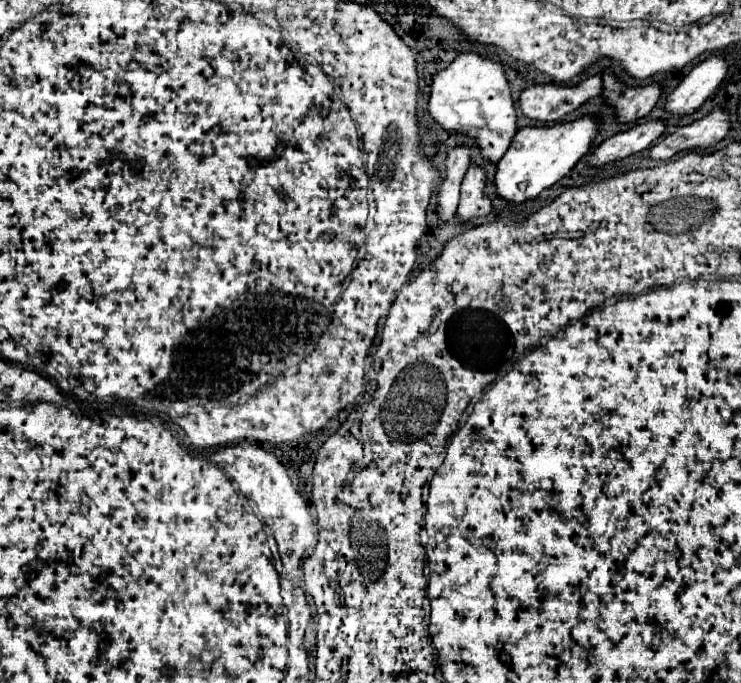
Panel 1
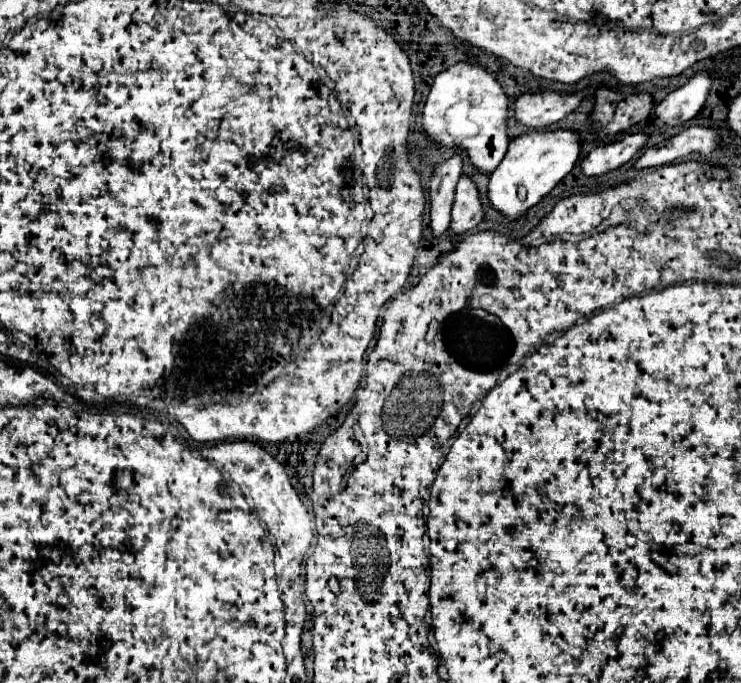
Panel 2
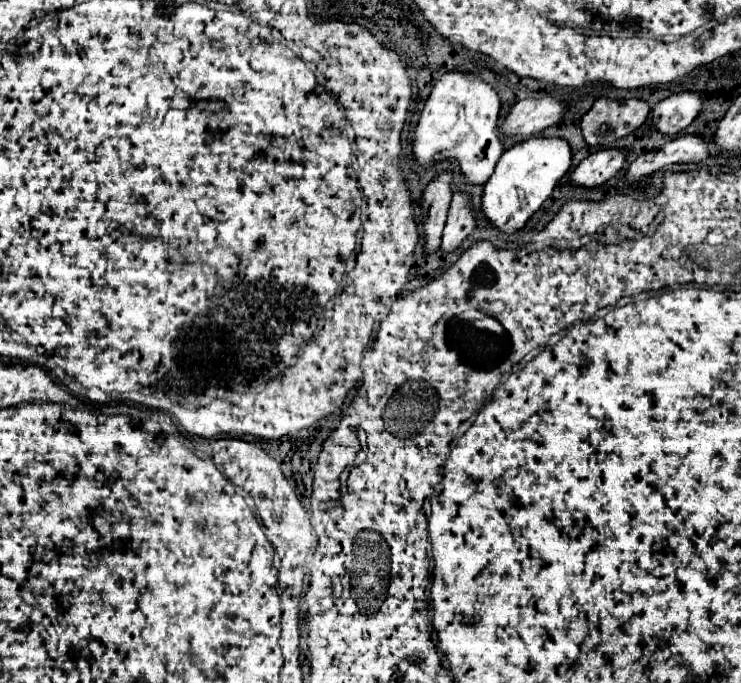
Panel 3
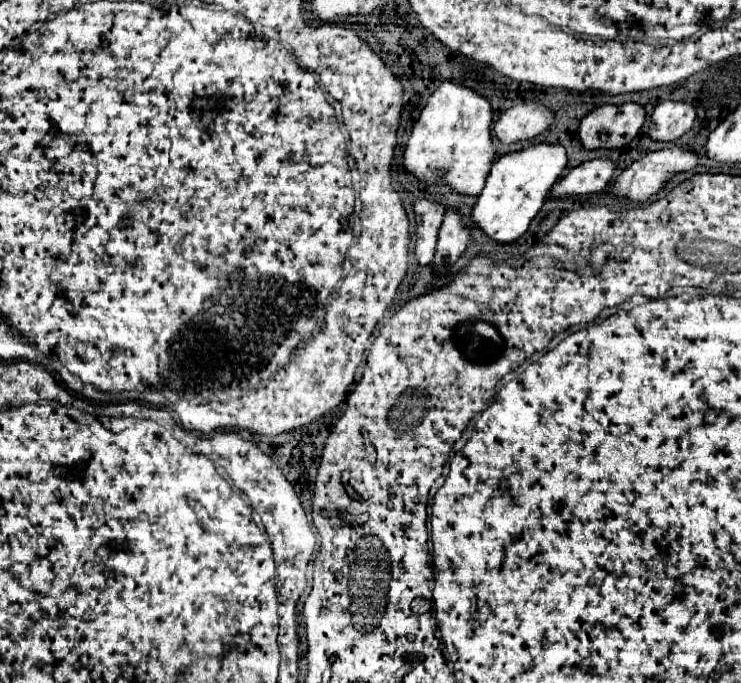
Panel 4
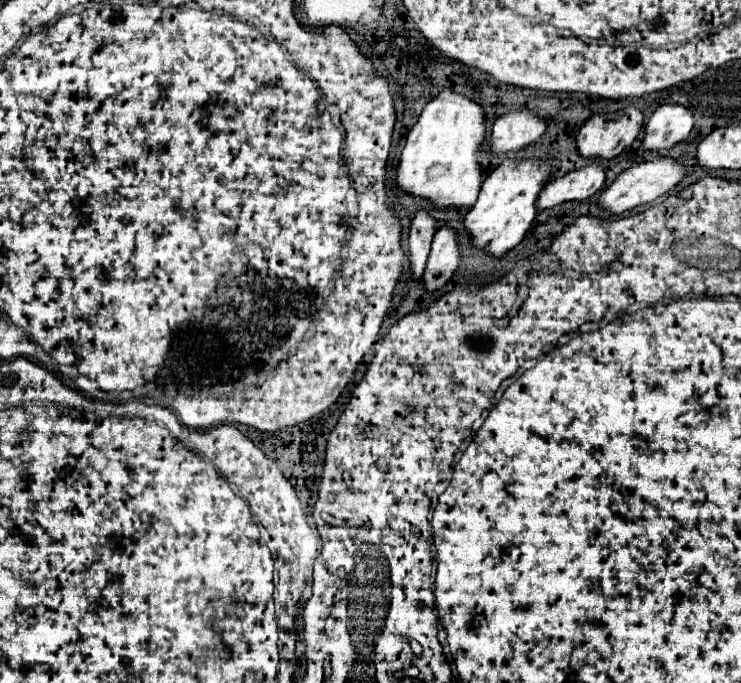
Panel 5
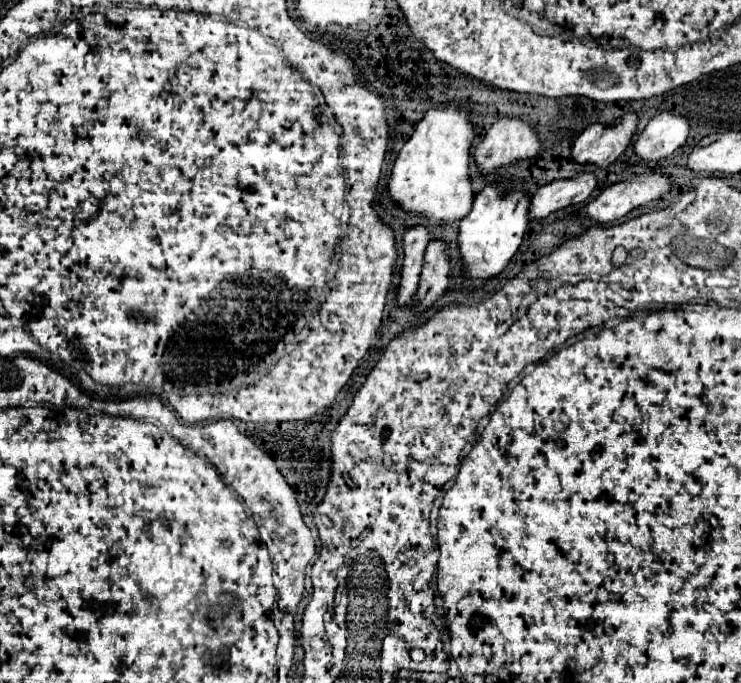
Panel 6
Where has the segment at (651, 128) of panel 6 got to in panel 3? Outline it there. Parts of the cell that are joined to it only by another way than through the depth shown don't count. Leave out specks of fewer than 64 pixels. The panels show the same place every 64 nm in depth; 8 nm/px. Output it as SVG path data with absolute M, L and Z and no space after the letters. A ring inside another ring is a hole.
M684 90L670 94L652 110L652 122L662 134L680 134L692 124L702 108L702 94L698 90Z

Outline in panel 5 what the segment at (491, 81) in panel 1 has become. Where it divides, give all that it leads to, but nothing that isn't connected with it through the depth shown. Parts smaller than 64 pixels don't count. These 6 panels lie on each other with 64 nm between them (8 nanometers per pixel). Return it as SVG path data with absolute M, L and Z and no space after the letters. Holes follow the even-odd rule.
M444 88L436 98L432 98L414 128L408 134L406 146L400 154L396 184L414 194L428 198L438 206L470 208L482 186L482 166L480 152L486 138L486 112L484 106L466 98L464 94Z

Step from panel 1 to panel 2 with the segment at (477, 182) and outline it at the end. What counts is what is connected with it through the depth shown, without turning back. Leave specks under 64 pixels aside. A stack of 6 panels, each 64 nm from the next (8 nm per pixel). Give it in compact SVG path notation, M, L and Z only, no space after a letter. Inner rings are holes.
M464 174L458 182L458 188L456 188L450 232L462 234L462 232L474 228L482 218L484 218L484 206L480 200L478 186L472 176Z

